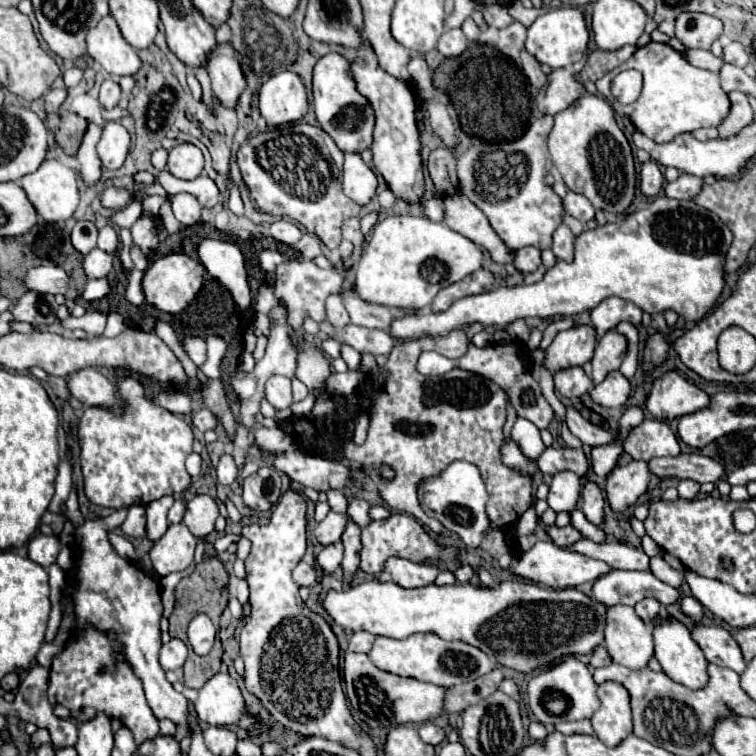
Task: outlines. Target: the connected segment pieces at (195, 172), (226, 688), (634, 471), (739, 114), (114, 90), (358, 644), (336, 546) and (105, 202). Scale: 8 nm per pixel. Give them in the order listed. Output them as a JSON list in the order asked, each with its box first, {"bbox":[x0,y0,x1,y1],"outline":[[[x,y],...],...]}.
[{"bbox":[166,144,204,180],"outline":[[[180,144],[170,150],[166,170],[182,180],[194,180],[204,168],[204,156],[194,144]]]},{"bbox":[194,674,268,734],"outline":[[[214,674],[200,690],[198,700],[194,702],[194,710],[202,724],[210,726],[232,726],[240,724],[254,734],[266,732],[268,728],[250,720],[244,712],[244,700],[236,680],[230,674]]]},{"bbox":[606,460,650,512],"outline":[[[632,460],[626,466],[616,466],[606,482],[606,498],[612,512],[626,512],[646,492],[650,482],[648,466],[642,460]]]},{"bbox":[718,92,754,138],"outline":[[[728,92],[728,98],[730,98],[730,112],[718,126],[720,138],[730,138],[738,134],[744,126],[748,126],[754,120],[754,110],[750,108],[744,92]]]},{"bbox":[100,78,120,108],"outline":[[[106,78],[100,86],[100,102],[104,108],[114,108],[120,100],[120,86],[114,78]]]},{"bbox":[348,630,374,652],"outline":[[[360,630],[360,632],[354,632],[354,636],[350,638],[350,646],[348,648],[352,652],[370,652],[372,642],[374,642],[374,634],[368,634],[368,632]]]},{"bbox":[316,540,344,572],"outline":[[[338,540],[338,542],[326,546],[326,548],[320,552],[320,554],[316,556],[316,562],[322,566],[324,572],[334,572],[334,570],[340,566],[340,562],[342,562],[342,554],[344,554],[344,546],[342,546],[342,542]]]},{"bbox":[100,186,132,210],"outline":[[[110,186],[102,192],[100,196],[100,202],[104,208],[112,208],[112,210],[120,210],[124,208],[128,202],[132,200],[132,194],[124,188],[116,188],[116,186]]]}]

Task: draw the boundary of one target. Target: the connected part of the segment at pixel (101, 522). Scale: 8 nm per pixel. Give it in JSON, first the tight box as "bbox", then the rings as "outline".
{"bbox":[72,512,192,732],"outline":[[[117,512],[109,516],[86,518],[82,526],[76,528],[76,542],[80,554],[74,562],[76,566],[76,588],[72,600],[76,606],[76,632],[96,628],[106,634],[114,634],[120,642],[120,654],[132,668],[132,672],[144,682],[146,700],[150,710],[158,720],[170,718],[176,726],[192,732],[188,720],[188,700],[172,688],[166,680],[162,666],[158,664],[160,652],[160,618],[162,600],[158,584],[144,572],[138,572],[134,564],[128,564],[116,554],[108,540],[108,532],[122,526],[124,518],[116,518]]]}

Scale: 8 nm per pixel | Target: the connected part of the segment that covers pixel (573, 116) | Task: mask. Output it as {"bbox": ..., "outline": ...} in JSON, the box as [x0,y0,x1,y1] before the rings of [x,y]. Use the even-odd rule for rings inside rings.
{"bbox":[548,94,636,214],"outline":[[[584,94],[574,104],[570,104],[566,110],[562,110],[554,116],[554,126],[548,136],[548,152],[550,152],[554,166],[558,168],[560,176],[564,178],[566,186],[572,192],[584,194],[596,210],[604,210],[606,214],[620,214],[634,200],[636,170],[634,170],[632,152],[630,152],[630,146],[628,146],[624,132],[618,128],[616,120],[614,120],[612,106],[602,96]]]}

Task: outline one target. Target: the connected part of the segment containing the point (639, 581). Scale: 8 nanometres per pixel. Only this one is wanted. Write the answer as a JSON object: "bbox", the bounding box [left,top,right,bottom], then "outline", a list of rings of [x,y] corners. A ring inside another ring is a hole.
{"bbox":[592,570,682,606],"outline":[[[612,570],[596,580],[592,588],[592,596],[604,602],[606,606],[614,606],[614,604],[634,606],[642,598],[654,598],[662,606],[670,606],[682,598],[682,592],[678,588],[660,582],[650,572]]]}

